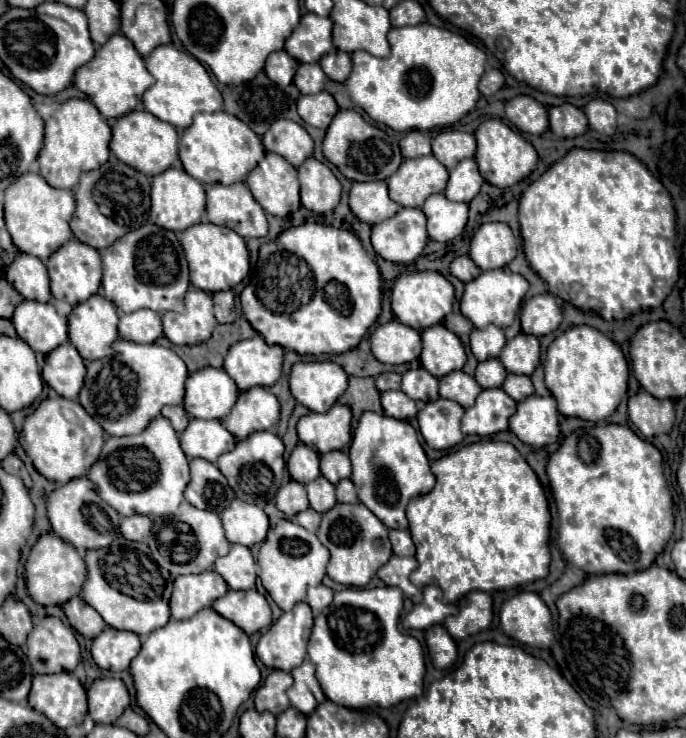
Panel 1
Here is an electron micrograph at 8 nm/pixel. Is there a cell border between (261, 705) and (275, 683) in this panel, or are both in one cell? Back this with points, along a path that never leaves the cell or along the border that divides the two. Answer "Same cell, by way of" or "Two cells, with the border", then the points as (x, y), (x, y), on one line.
Same cell, by way of (263, 692)

